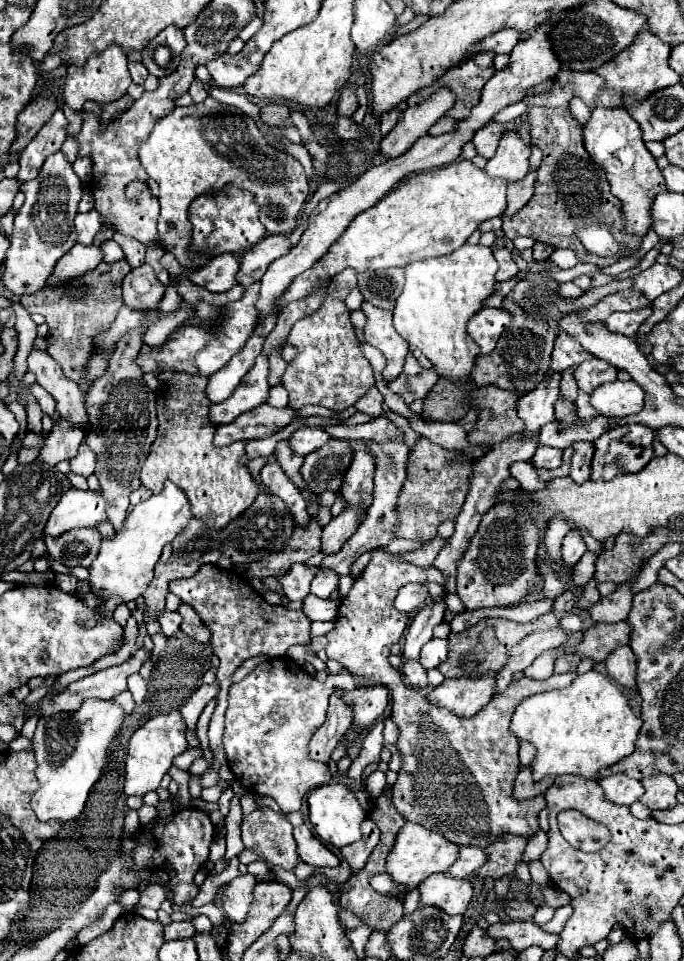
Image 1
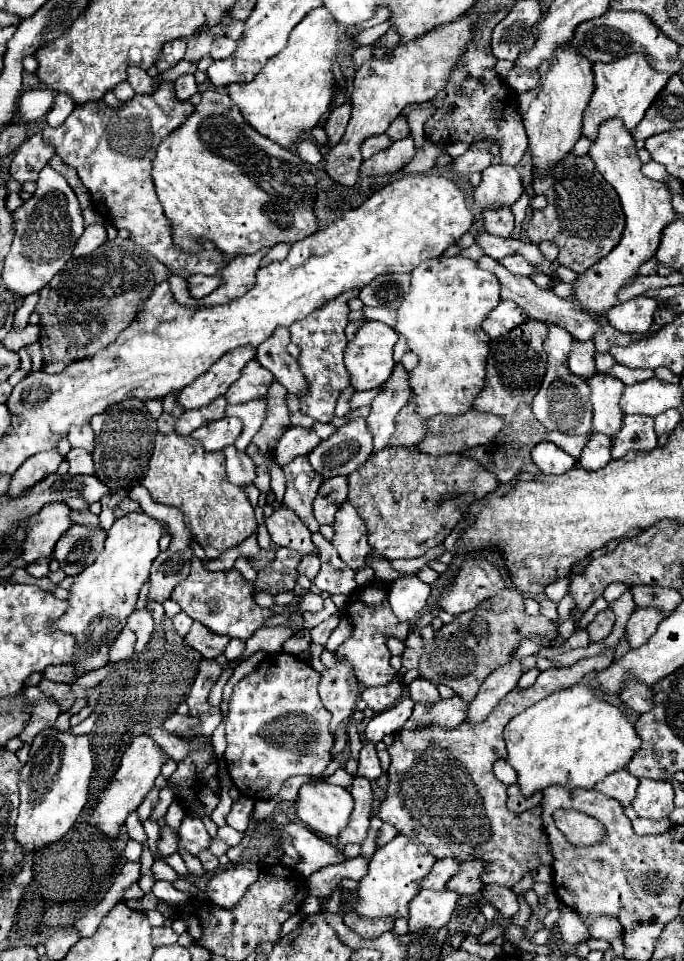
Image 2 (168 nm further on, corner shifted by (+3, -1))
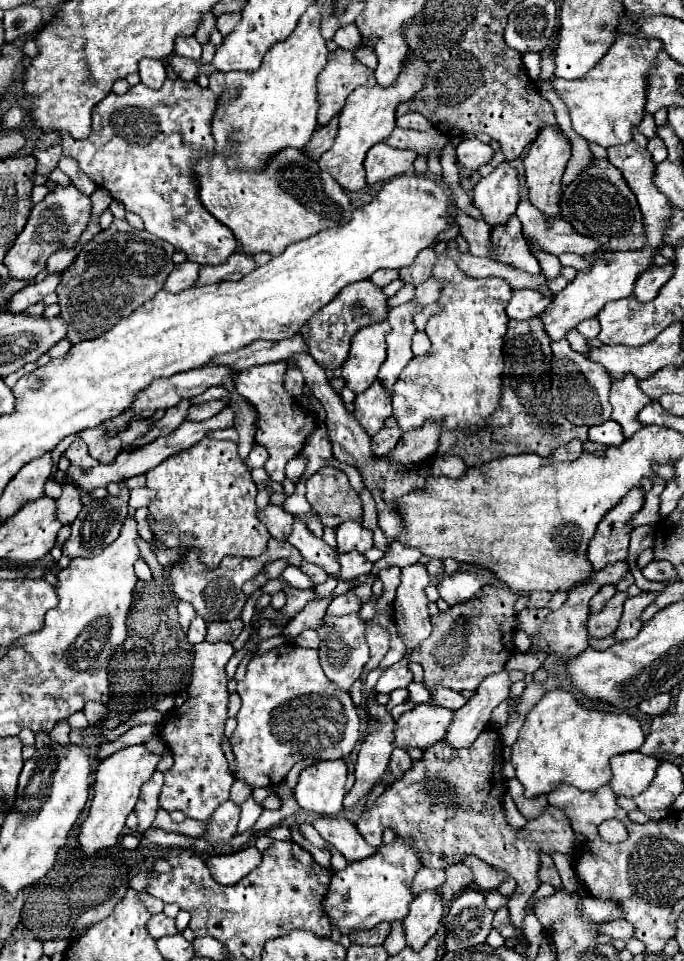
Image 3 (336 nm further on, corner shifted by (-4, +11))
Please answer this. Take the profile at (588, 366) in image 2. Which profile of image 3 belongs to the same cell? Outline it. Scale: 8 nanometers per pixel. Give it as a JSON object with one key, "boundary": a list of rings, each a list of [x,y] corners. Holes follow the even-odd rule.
{"boundary":[[[592,317],[592,319],[588,319],[588,321],[582,321],[576,329],[578,329],[578,331],[580,331],[580,335],[582,335],[582,337],[586,337],[586,339],[598,337],[598,333],[600,333],[598,317]]]}

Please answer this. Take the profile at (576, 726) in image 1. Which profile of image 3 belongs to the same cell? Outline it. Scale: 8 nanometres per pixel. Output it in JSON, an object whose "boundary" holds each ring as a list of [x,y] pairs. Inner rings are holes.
{"boundary":[[[566,691],[546,693],[528,713],[516,743],[512,745],[510,763],[516,769],[516,779],[524,785],[524,797],[552,793],[558,785],[568,783],[580,791],[594,791],[608,785],[612,779],[610,757],[638,751],[644,743],[640,723],[626,713],[588,711],[576,703]]]}

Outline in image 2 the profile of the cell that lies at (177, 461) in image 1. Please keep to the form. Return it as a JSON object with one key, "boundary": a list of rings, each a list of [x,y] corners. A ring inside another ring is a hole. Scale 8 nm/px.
{"boundary":[[[179,391],[163,397],[163,413],[157,419],[159,433],[155,441],[155,453],[151,455],[149,469],[141,479],[141,485],[149,489],[153,501],[181,509],[185,523],[193,531],[197,543],[205,549],[207,557],[217,559],[225,549],[239,545],[257,531],[255,511],[245,489],[229,483],[223,451],[205,453],[199,439],[183,437],[175,431],[175,421],[185,411],[185,407],[177,401],[177,395]]]}

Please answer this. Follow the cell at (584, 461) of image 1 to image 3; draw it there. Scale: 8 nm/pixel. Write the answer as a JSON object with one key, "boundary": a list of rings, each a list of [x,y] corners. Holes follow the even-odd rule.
{"boundary":[[[606,421],[602,425],[596,425],[596,427],[590,427],[588,429],[588,441],[594,441],[594,443],[602,443],[606,447],[618,447],[624,443],[624,435],[622,435],[622,429],[616,421]]]}

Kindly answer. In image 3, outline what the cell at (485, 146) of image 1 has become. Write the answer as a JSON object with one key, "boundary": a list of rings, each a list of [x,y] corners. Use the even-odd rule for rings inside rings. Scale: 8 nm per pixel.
{"boundary":[[[464,139],[456,147],[458,163],[468,169],[478,169],[478,167],[486,165],[492,159],[492,153],[494,153],[492,147],[488,143],[482,143],[480,139]]]}

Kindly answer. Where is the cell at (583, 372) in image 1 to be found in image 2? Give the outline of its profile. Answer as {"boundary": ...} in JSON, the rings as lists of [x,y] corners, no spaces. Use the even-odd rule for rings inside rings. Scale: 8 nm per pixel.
{"boundary":[[[595,373],[587,379],[589,391],[591,391],[591,403],[593,403],[593,427],[613,437],[617,429],[621,427],[621,409],[617,409],[617,401],[621,397],[621,389],[625,387],[617,377]]]}

